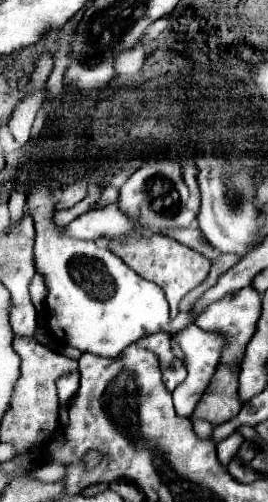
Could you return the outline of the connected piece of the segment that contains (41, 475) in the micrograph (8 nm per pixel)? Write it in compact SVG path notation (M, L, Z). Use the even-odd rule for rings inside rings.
M46 465L42 467L42 471L30 471L28 477L36 479L36 481L60 481L64 477L66 469L64 465Z

